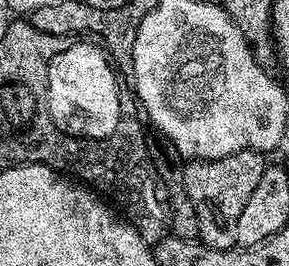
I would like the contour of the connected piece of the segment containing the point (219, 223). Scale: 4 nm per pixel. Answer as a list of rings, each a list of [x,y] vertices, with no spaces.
[[[242,150],[236,154],[230,154],[224,158],[214,158],[208,162],[200,162],[191,160],[183,167],[183,184],[187,187],[187,195],[191,197],[191,203],[195,206],[197,212],[197,228],[199,229],[198,241],[204,242],[209,248],[221,248],[222,250],[232,249],[237,242],[237,220],[241,220],[241,212],[245,209],[245,203],[249,200],[249,196],[253,196],[253,188],[257,188],[257,184],[261,184],[261,176],[266,172],[268,163],[263,162],[264,155],[258,150]]]

